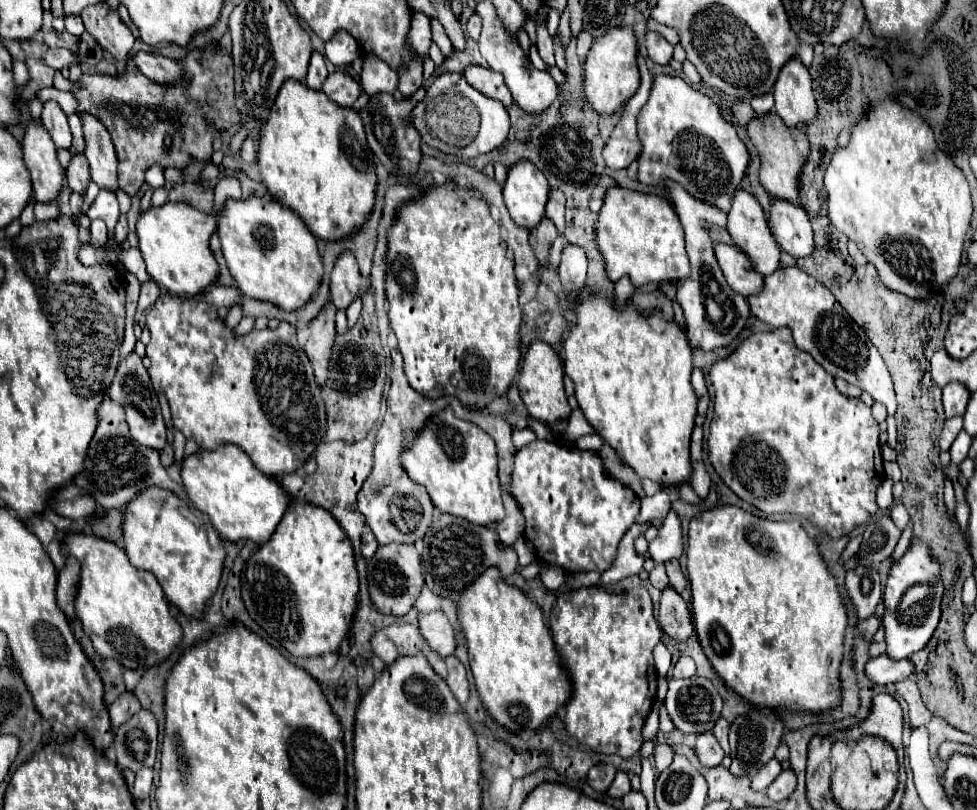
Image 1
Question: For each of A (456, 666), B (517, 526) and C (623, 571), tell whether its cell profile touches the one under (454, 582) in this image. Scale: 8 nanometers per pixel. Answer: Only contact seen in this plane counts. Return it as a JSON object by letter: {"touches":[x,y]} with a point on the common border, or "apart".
{"A":"apart","B":{"touches":[499,538]},"C":"apart"}

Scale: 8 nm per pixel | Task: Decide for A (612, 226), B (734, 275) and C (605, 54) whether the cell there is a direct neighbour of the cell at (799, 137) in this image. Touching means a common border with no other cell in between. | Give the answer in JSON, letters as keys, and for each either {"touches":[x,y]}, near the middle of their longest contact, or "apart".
{"A":"apart","B":"apart","C":"apart"}

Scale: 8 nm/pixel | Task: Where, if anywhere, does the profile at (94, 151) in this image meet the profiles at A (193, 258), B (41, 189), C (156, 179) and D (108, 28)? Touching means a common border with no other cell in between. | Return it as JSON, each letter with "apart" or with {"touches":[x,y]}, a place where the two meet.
{"A":"apart","B":"apart","C":"apart","D":"apart"}

